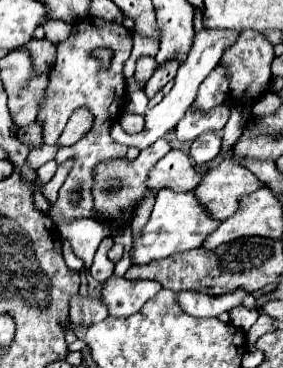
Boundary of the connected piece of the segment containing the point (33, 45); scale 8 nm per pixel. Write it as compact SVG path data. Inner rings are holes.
M47 38L43 40L31 40L21 46L25 52L31 54L33 60L33 74L47 74L55 62L55 44Z

